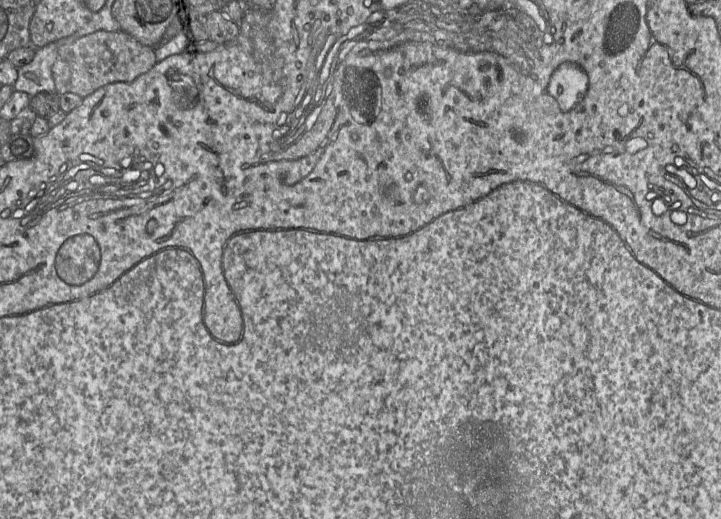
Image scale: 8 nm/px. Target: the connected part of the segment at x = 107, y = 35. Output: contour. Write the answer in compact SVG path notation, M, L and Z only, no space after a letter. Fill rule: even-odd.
M99 30L80 37L59 49L52 68L55 92L58 95L70 92L85 98L107 84L132 82L157 63L154 48L141 44L123 30Z

